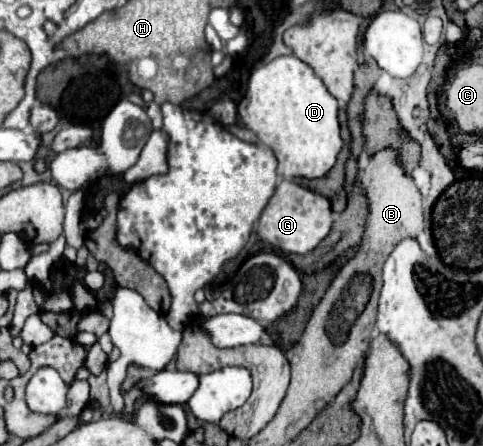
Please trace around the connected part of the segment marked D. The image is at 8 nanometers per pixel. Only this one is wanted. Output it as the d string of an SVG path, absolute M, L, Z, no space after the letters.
M276 57L268 65L256 69L248 79L248 89L238 103L238 115L242 123L258 135L258 139L270 147L278 159L278 175L284 179L324 177L336 163L336 155L342 149L340 125L338 125L338 101L328 93L324 83L314 75L314 71L302 63L298 57Z

